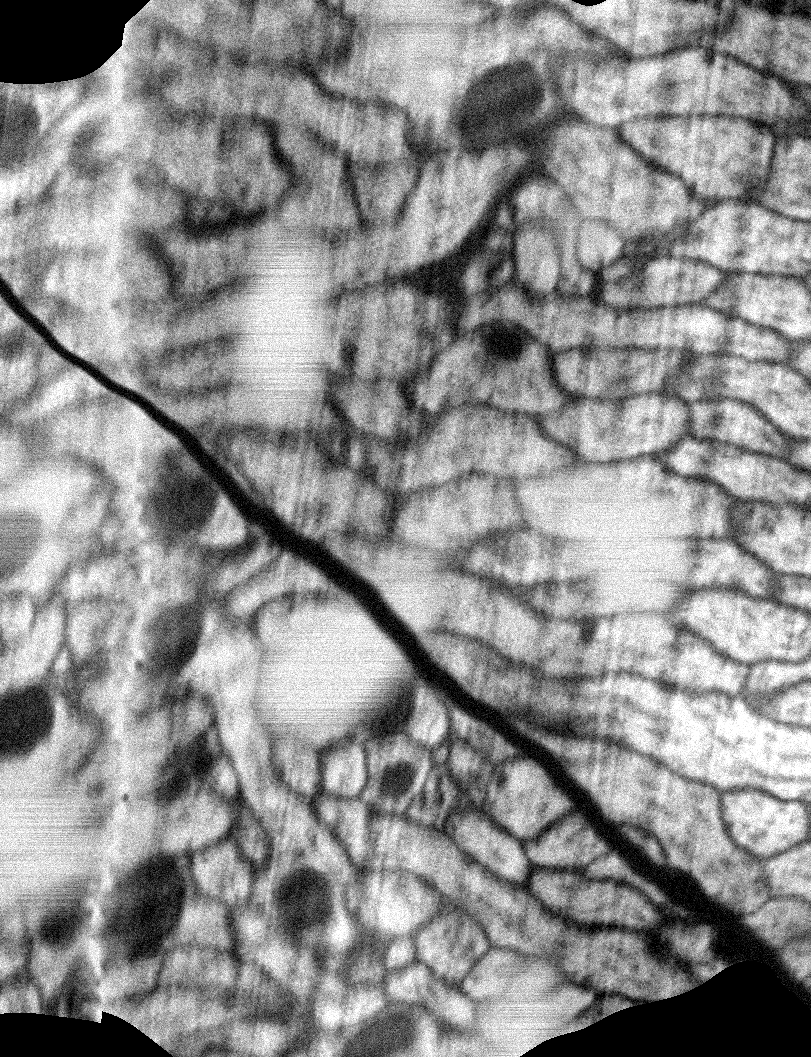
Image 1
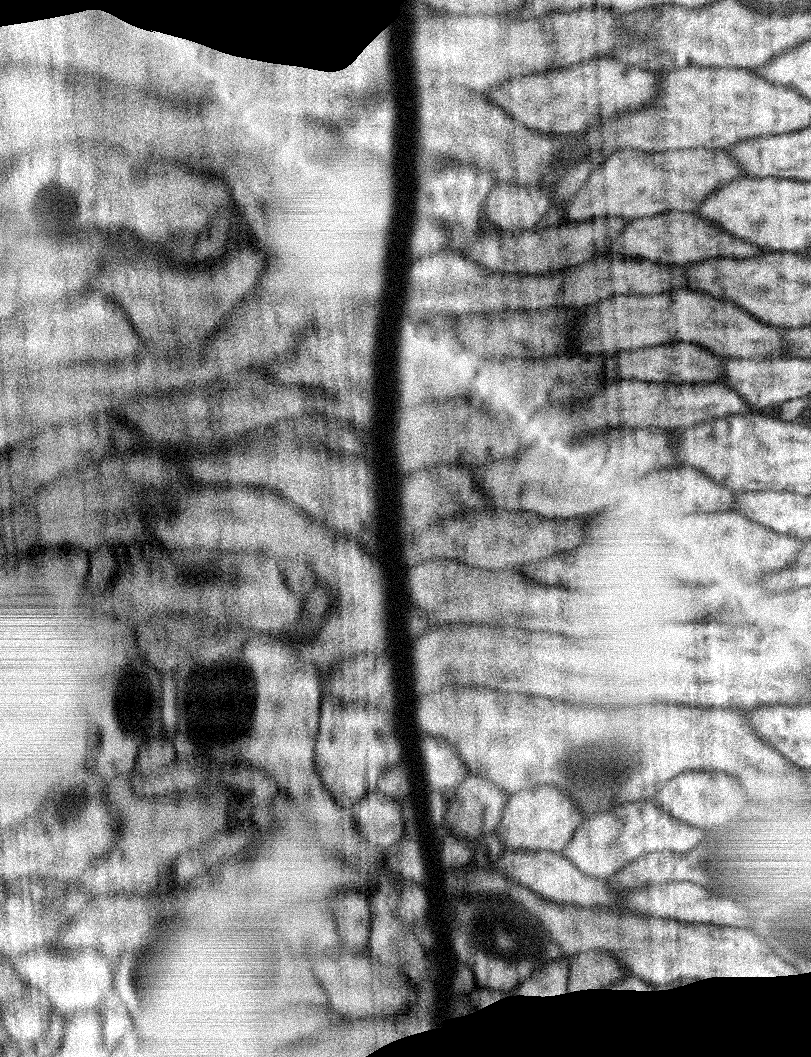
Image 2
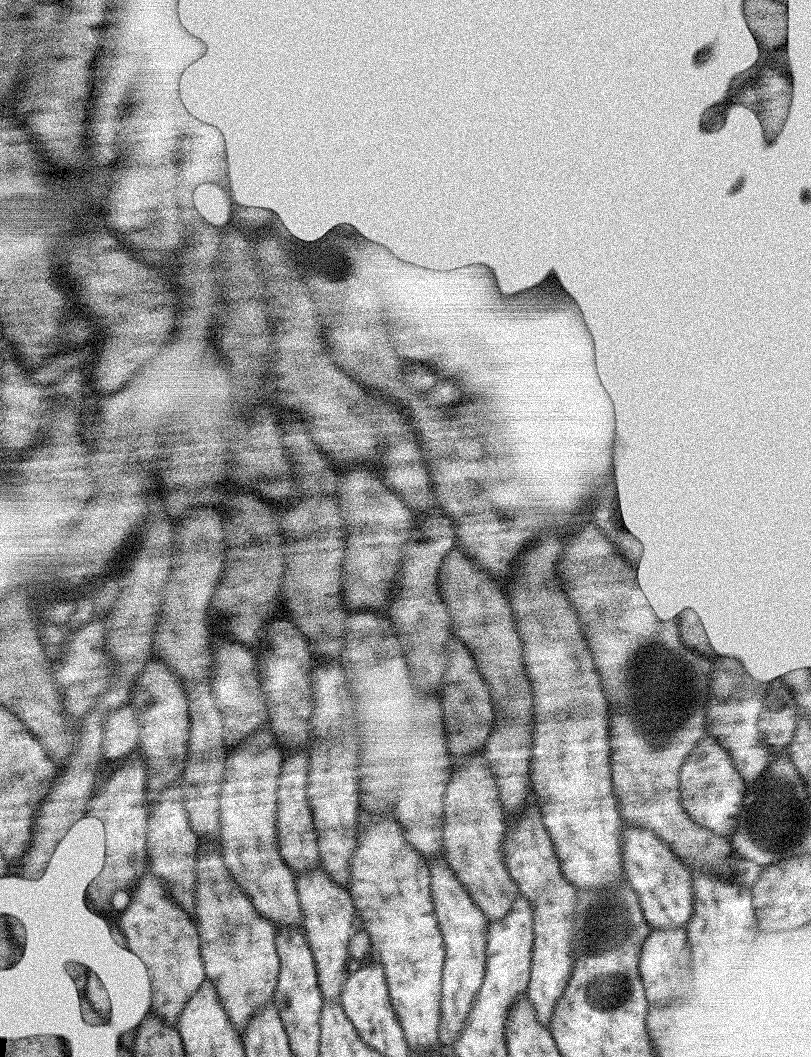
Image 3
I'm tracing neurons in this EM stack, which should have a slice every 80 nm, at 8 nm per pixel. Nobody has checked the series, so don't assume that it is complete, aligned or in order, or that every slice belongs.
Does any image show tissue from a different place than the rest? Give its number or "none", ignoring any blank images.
none

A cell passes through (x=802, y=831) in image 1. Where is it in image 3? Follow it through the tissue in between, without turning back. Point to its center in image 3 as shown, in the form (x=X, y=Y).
(x=664, y=889)

